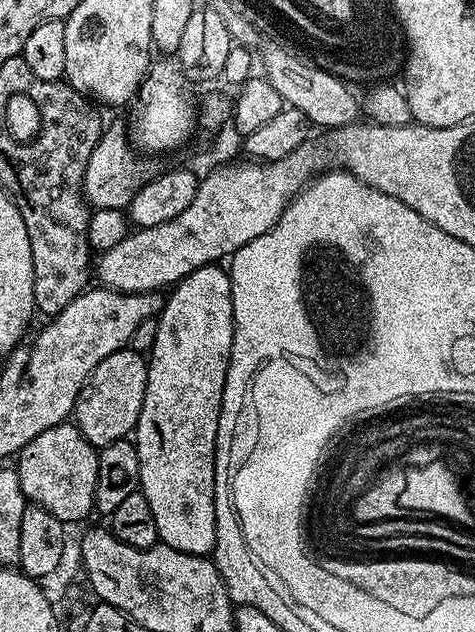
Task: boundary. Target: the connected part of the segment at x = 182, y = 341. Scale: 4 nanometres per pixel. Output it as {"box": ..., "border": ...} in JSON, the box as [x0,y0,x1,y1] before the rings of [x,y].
{"box":[132,265,234,556],"border":[[[222,265],[201,267],[192,273],[188,273],[178,283],[173,284],[172,290],[165,296],[162,310],[158,312],[158,328],[156,329],[156,341],[148,353],[148,385],[144,389],[144,405],[140,409],[138,423],[132,432],[132,442],[138,446],[140,457],[140,481],[138,482],[140,493],[148,501],[152,509],[152,518],[156,520],[158,538],[165,546],[172,549],[180,549],[180,553],[192,553],[193,555],[209,556],[217,545],[216,541],[216,501],[214,500],[214,454],[216,453],[216,441],[218,440],[218,418],[222,412],[222,398],[224,397],[224,385],[226,374],[230,364],[230,350],[232,349],[232,337],[234,336],[234,314],[232,313],[232,289],[227,268]]]}

